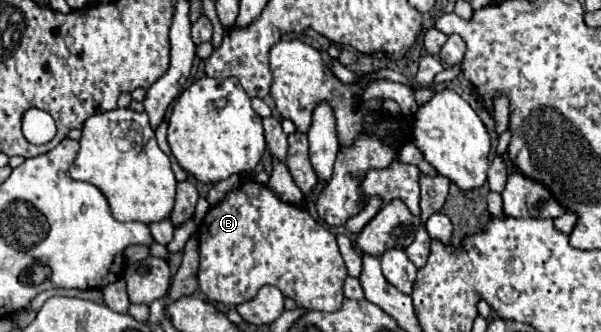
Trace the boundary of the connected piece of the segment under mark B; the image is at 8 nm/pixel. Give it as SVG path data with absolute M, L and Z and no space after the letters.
M254 172L242 174L242 180L232 188L222 202L212 206L198 226L200 242L200 268L198 286L212 304L234 308L242 302L252 300L264 284L278 286L286 298L292 298L300 308L306 310L338 310L342 304L342 280L348 270L338 252L336 236L316 222L304 208L282 202L266 184L256 182Z

